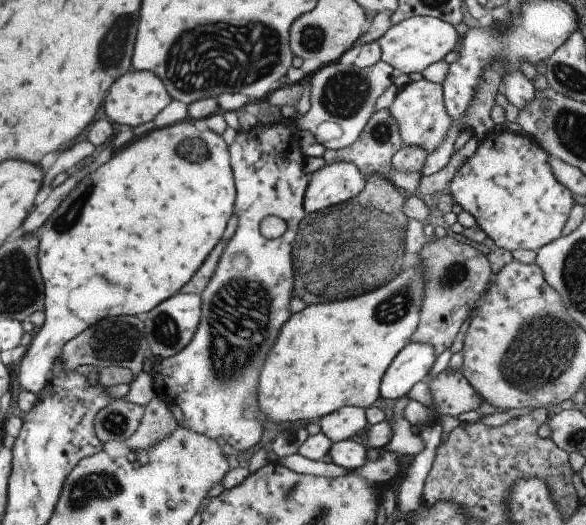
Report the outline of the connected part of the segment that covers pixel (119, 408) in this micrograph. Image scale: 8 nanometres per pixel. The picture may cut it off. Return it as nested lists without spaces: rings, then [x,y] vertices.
[[[115,399],[100,408],[94,416],[94,432],[101,443],[124,441],[134,432],[143,414],[143,407],[126,400]]]

